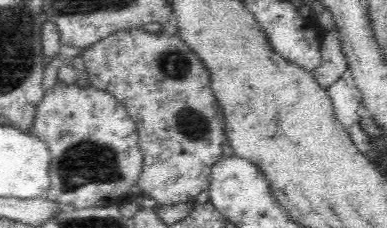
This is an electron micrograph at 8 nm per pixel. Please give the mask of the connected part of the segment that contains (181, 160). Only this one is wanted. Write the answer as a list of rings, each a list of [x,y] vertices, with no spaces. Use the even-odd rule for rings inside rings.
[[[126,29],[110,34],[108,37],[92,44],[81,53],[79,58],[88,72],[87,79],[90,80],[91,87],[99,88],[100,91],[111,92],[111,94],[119,100],[119,103],[121,103],[122,107],[127,111],[130,119],[132,119],[137,126],[137,132],[139,133],[138,144],[140,151],[143,151],[143,173],[135,185],[137,194],[152,197],[159,206],[163,206],[186,203],[186,201],[194,200],[194,197],[200,195],[202,191],[207,191],[210,177],[212,177],[212,165],[216,163],[217,159],[220,159],[220,155],[222,155],[222,145],[226,143],[225,119],[221,105],[218,103],[217,97],[210,87],[208,68],[206,68],[204,62],[196,55],[196,52],[192,51],[192,49],[186,45],[186,42],[184,42],[180,35],[176,34],[172,36],[168,34],[166,30],[162,30],[161,33],[150,34],[143,29]]]

